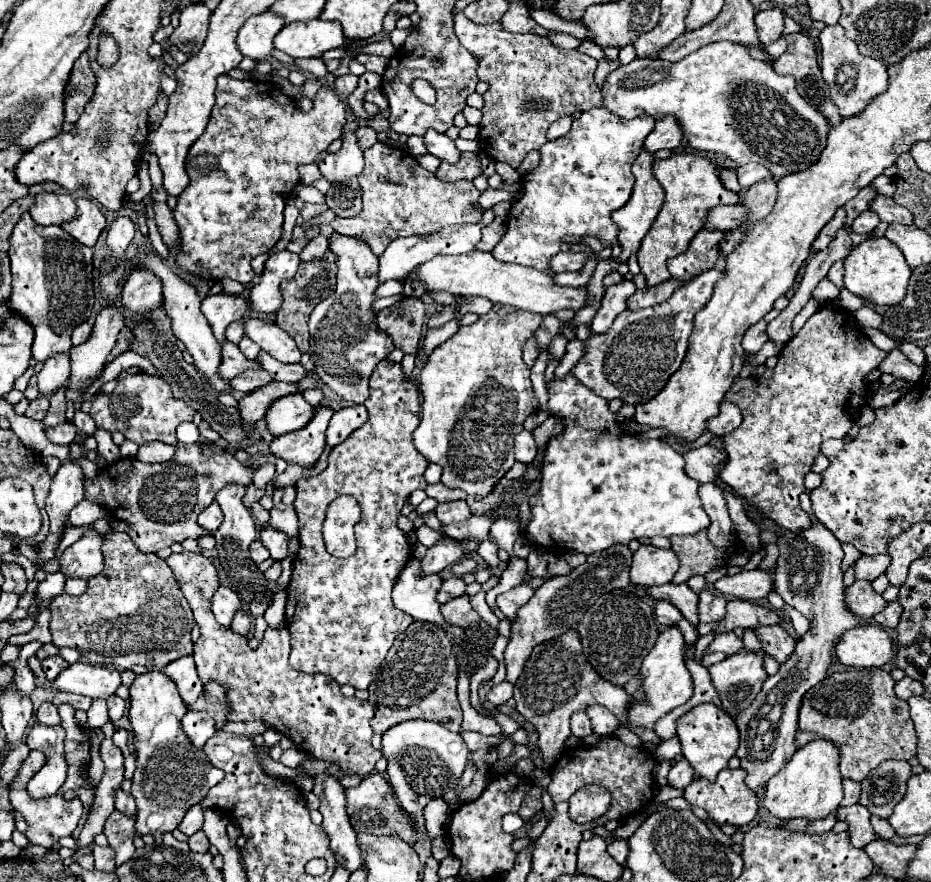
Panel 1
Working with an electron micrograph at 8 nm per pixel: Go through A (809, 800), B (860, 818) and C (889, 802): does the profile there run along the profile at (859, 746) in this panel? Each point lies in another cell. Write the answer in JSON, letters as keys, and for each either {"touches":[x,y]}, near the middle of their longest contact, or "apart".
{"A":{"touches":[838,750]},"B":"apart","C":{"touches":[882,763]}}

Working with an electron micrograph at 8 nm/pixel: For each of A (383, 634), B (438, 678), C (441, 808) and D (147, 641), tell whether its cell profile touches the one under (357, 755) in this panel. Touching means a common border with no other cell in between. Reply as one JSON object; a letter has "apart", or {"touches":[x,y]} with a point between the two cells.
{"A":{"touches":[304,671]},"B":{"touches":[372,714]},"C":"apart","D":{"touches":[180,590]}}

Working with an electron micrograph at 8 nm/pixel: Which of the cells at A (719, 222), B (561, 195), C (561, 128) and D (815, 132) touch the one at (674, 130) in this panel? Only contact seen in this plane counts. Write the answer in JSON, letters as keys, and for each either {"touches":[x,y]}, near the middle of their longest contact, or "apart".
{"A":"apart","B":{"touches":[649,133]},"C":"apart","D":{"touches":[677,121]}}

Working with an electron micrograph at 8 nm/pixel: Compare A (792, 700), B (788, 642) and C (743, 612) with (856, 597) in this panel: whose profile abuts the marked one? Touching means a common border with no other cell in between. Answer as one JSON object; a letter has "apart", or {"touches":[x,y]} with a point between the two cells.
{"A":{"touches":[849,608]},"B":"apart","C":"apart"}

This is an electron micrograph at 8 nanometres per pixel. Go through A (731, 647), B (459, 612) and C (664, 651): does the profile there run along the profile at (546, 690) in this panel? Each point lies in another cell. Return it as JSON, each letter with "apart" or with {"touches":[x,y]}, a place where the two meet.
{"A":"apart","B":"apart","C":{"touches":[632,723]}}

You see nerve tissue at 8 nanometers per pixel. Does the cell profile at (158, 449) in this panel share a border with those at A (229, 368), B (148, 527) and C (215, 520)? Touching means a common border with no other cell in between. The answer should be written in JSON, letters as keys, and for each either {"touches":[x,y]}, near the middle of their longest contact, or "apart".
{"A":"apart","B":{"touches":[157,462]},"C":"apart"}

